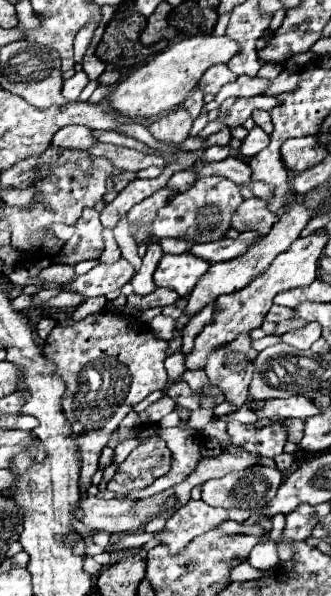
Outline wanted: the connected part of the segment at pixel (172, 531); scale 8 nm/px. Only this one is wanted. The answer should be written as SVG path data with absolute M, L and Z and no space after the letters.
M190 500L186 506L178 508L172 518L166 522L164 530L168 534L160 536L158 540L176 554L182 546L186 546L194 536L200 536L212 528L216 528L222 520L236 520L242 522L252 514L252 510L238 510L238 508L212 508L202 500Z

